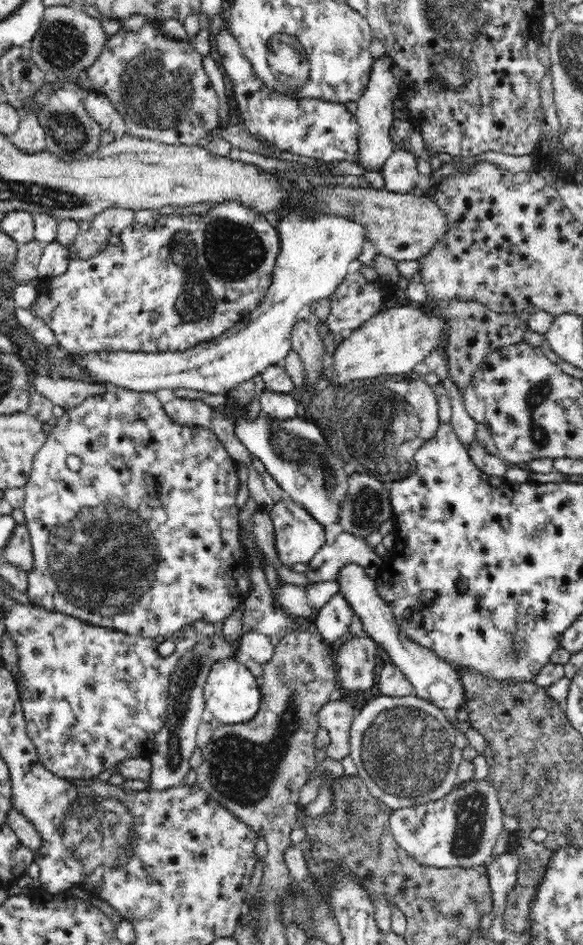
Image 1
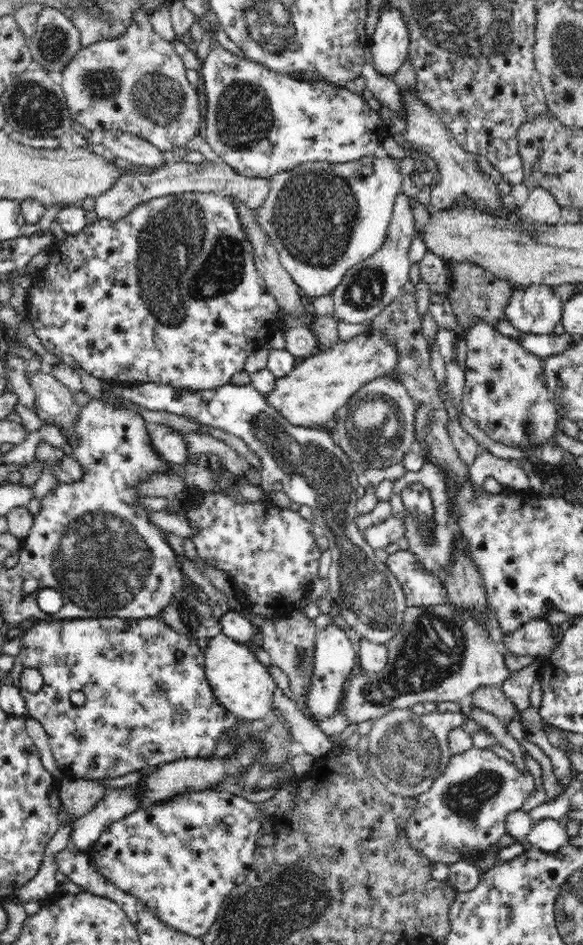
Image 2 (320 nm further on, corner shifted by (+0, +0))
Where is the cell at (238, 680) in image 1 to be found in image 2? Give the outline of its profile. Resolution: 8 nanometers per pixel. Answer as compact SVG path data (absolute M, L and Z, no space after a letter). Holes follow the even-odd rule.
M221 632L203 642L203 649L205 675L216 701L239 720L268 719L274 711L273 699L277 692L276 682L268 671L269 667L258 661L246 643L236 642Z

